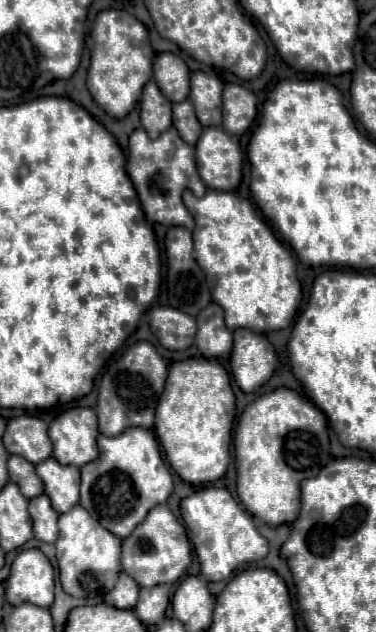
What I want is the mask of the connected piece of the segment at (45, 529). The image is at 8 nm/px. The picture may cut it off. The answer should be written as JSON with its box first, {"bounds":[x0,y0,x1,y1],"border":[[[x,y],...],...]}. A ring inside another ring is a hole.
{"bounds":[30,495,58,543],"border":[[[46,495],[30,499],[30,515],[34,521],[34,537],[46,543],[54,543],[58,539],[58,513],[52,509],[50,499]]]}

